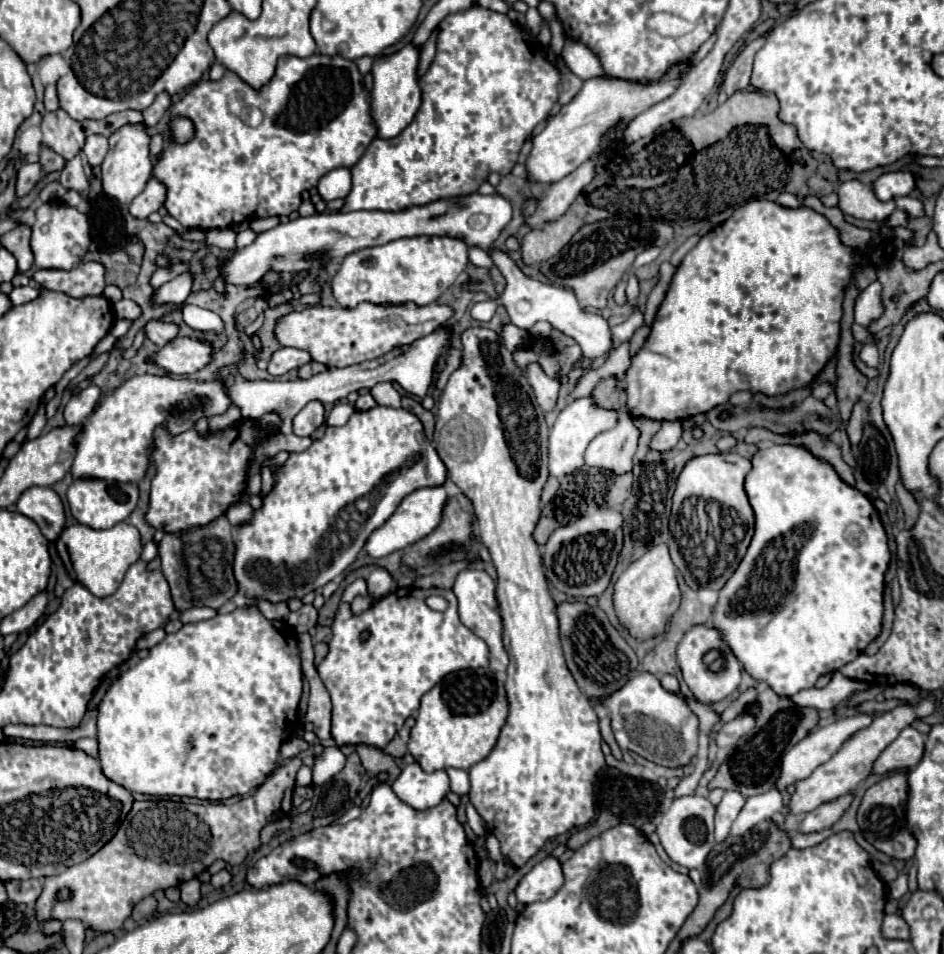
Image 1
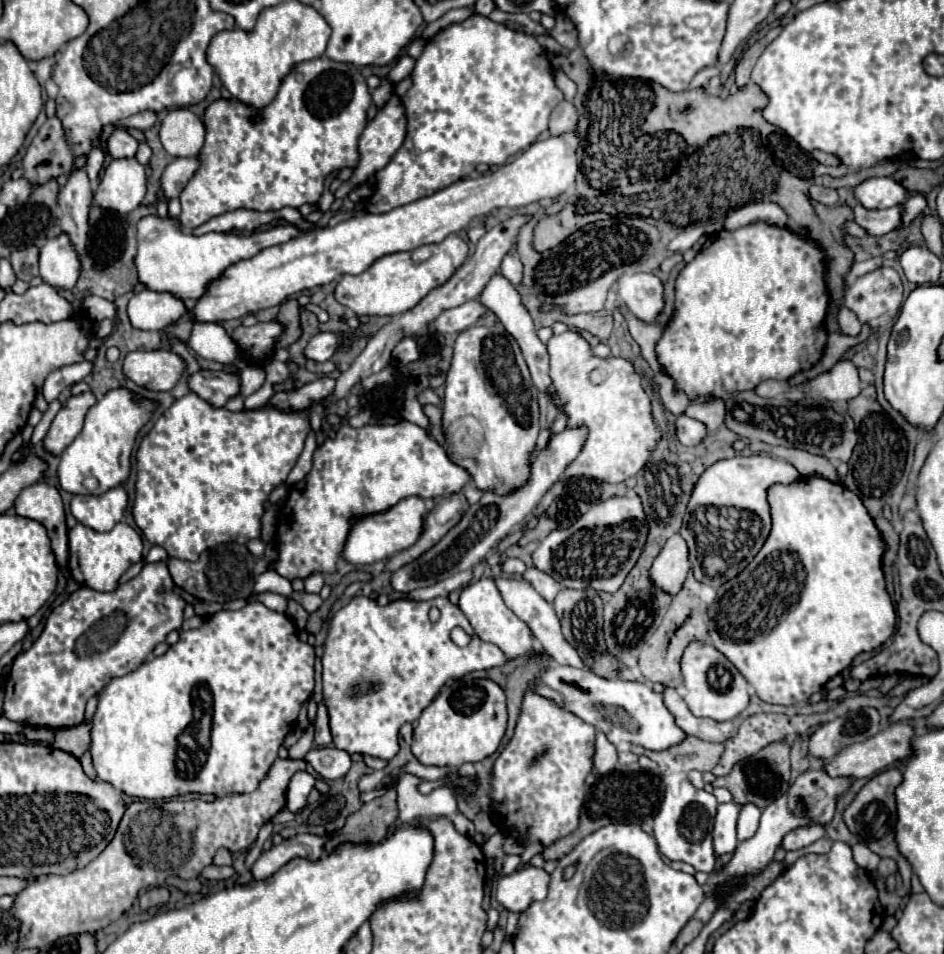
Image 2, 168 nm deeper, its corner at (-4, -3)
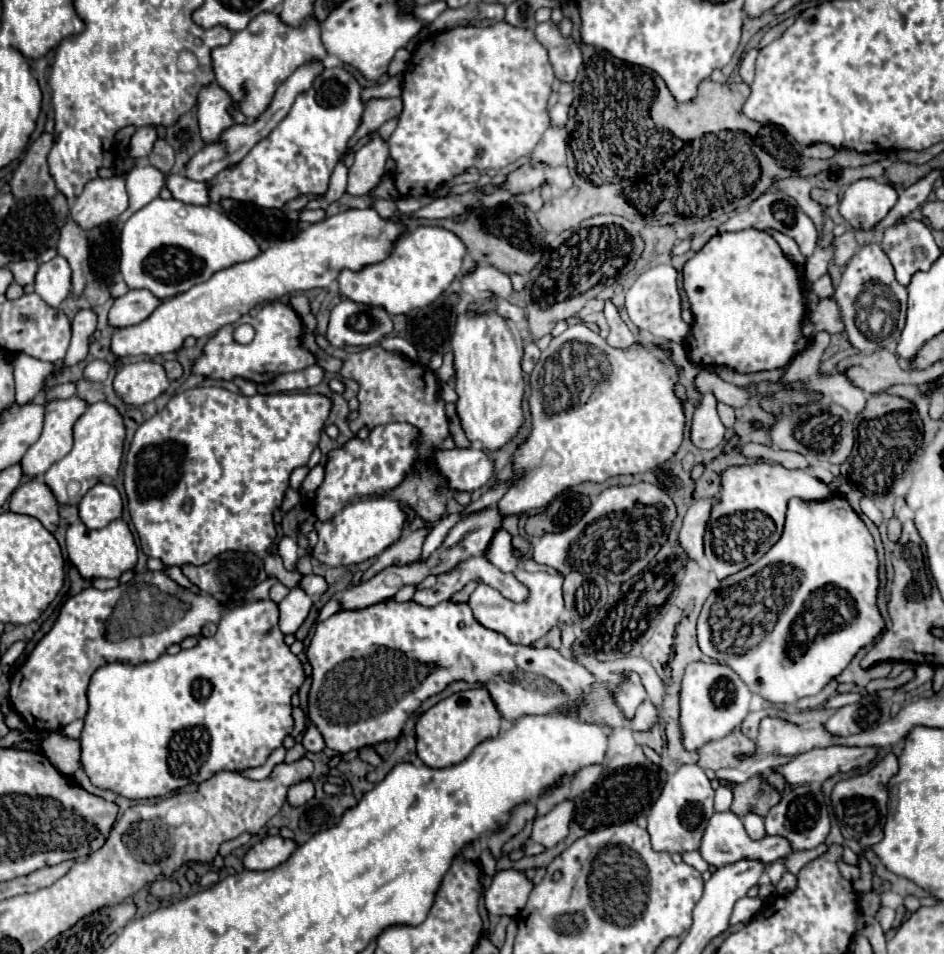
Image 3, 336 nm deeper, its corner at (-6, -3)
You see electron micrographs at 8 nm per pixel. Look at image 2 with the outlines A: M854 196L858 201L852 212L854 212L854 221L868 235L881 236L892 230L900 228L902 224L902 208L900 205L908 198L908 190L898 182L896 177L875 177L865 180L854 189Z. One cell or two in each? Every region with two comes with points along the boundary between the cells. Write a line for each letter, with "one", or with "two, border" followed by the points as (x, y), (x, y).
A: two, border (858, 203), (860, 202), (870, 208), (899, 205)

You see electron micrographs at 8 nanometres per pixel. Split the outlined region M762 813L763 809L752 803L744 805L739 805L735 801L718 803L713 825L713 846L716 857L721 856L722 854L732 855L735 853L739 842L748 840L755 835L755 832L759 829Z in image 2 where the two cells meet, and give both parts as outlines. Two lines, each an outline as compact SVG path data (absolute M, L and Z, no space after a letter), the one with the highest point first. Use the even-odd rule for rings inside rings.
M735 801L718 803L714 816L713 846L716 857L722 854L732 855L739 844L736 835L736 824L742 805Z
M756 804L742 805L736 824L736 835L739 842L748 840L755 835L759 829L762 813L763 809L757 807Z

